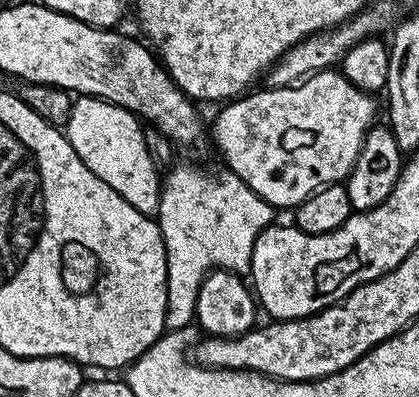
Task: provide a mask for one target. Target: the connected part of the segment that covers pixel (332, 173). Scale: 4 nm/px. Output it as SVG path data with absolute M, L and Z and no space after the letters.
M339 70L316 72L314 76L306 77L290 88L272 88L267 86L264 89L264 92L248 91L246 94L227 102L231 104L224 103L222 105L224 108L215 116L215 144L219 147L219 152L223 155L224 162L231 167L228 169L234 175L241 177L261 199L269 202L271 207L276 210L282 210L282 208L294 210L299 207L301 202L305 202L305 198L309 198L315 193L318 188L325 188L329 184L346 181L347 176L357 162L357 154L361 150L363 140L367 136L368 128L376 123L375 104L371 101L374 99L372 93L363 92L357 86L353 86L353 82L349 82L349 78L345 78L342 71Z

